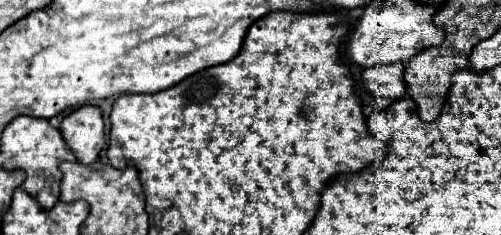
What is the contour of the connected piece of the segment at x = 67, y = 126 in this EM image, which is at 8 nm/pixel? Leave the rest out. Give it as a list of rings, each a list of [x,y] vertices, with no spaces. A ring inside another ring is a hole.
[[[95,105],[77,107],[63,119],[61,131],[69,149],[75,151],[75,157],[81,163],[93,163],[105,147],[103,113]]]

